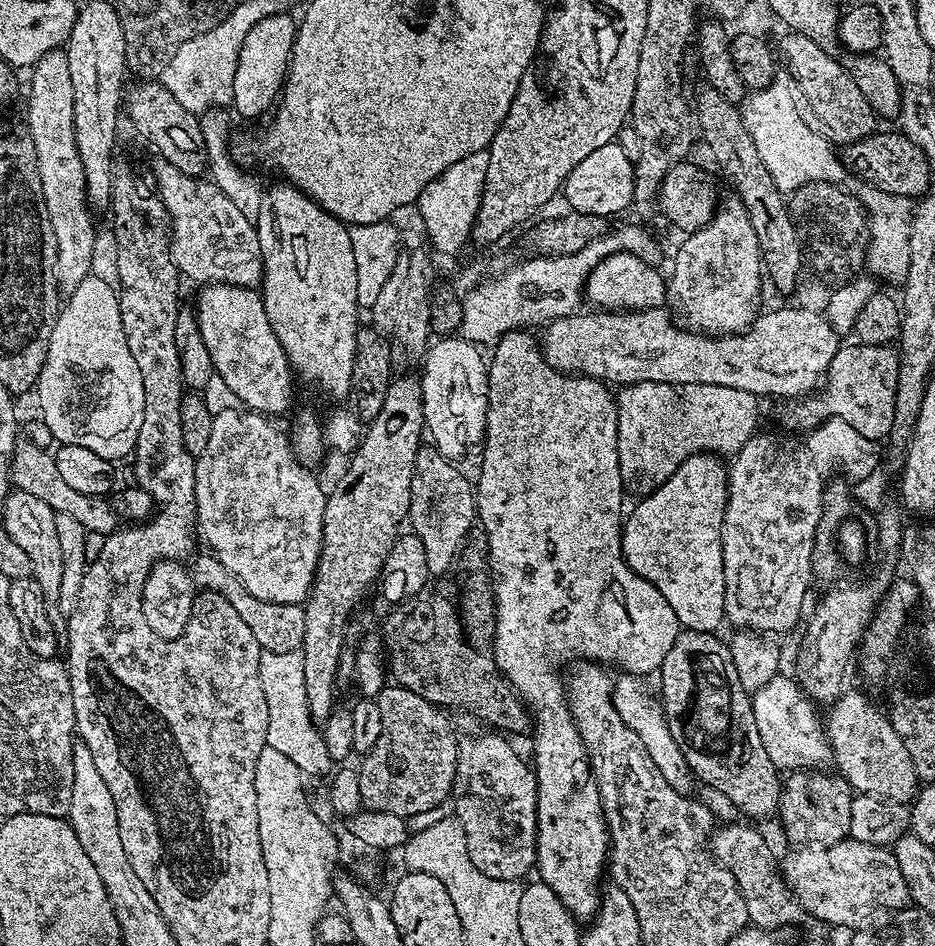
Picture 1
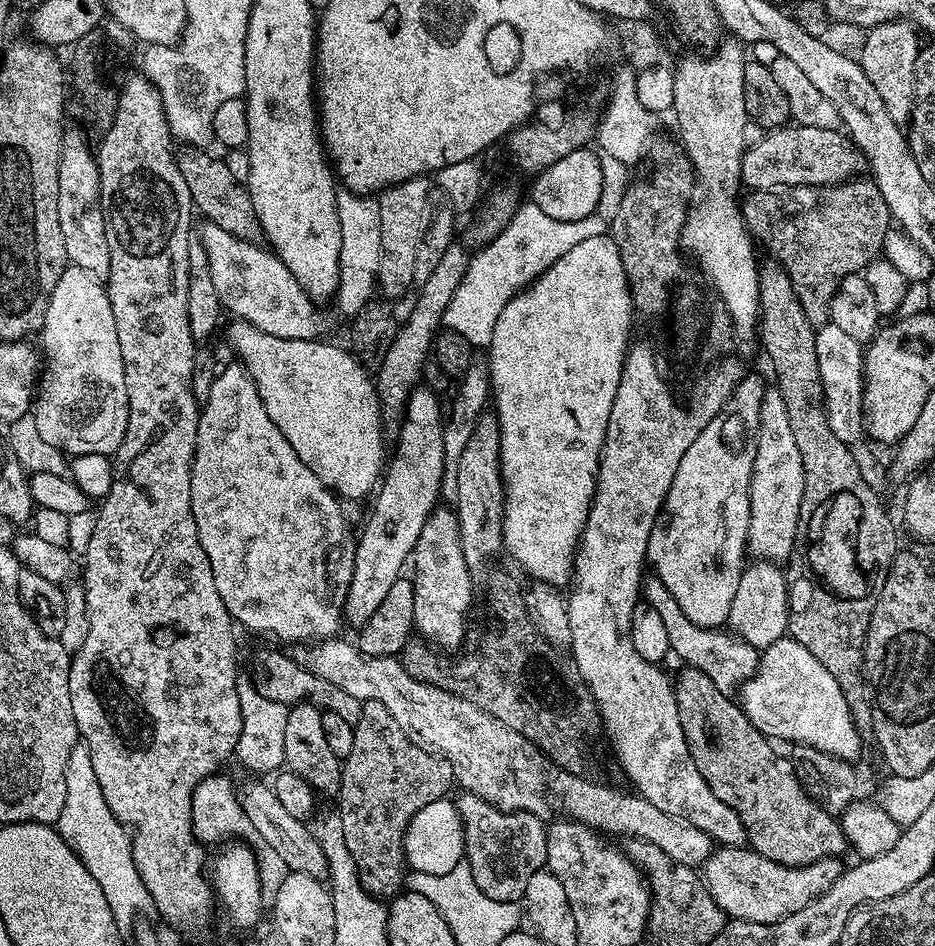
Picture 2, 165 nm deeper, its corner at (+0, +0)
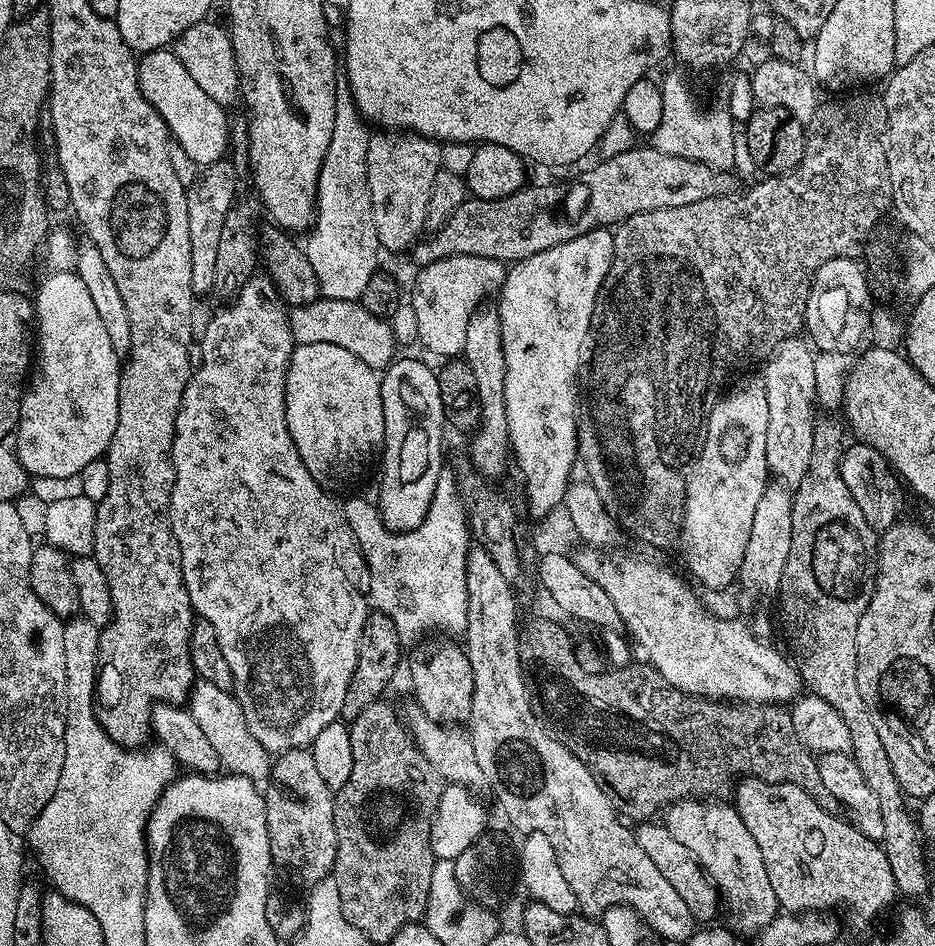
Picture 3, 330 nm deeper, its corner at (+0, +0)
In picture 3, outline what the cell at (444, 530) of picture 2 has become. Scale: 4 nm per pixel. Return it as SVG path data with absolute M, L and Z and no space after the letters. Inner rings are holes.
M428 640L420 644L412 652L412 657L407 657L408 676L412 679L412 688L416 691L415 702L418 708L431 719L444 725L459 725L467 721L472 709L472 695L474 694L474 670L470 670L468 654L459 643L452 640Z

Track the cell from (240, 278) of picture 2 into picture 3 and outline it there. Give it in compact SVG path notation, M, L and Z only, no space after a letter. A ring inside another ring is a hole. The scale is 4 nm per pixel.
M317 298L314 302L292 308L288 312L288 325L296 344L310 342L330 342L330 346L342 346L350 350L354 358L362 358L366 366L383 370L392 363L396 352L396 336L387 319L370 314L357 301L338 301Z

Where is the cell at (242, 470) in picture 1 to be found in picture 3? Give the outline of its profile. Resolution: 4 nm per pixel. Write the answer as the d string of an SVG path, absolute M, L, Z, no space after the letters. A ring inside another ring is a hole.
M256 274L250 280L241 286L240 290L231 299L227 306L221 307L221 312L216 312L212 316L212 321L204 328L204 337L199 337L198 340L198 363L195 365L192 376L188 380L186 390L182 394L182 402L178 410L178 418L176 419L176 433L174 434L174 442L172 443L172 461L174 462L174 486L172 487L172 497L168 503L168 523L172 525L172 533L178 542L178 550L180 551L180 561L182 562L182 578L186 590L190 594L190 602L192 603L192 611L199 618L205 619L214 626L214 631L217 634L218 645L221 647L222 654L225 655L226 663L230 666L230 672L233 675L233 686L231 691L235 695L235 703L242 710L242 714L246 718L246 726L250 730L250 734L254 734L254 738L263 748L270 754L279 754L281 752L289 752L295 748L308 748L314 742L314 738L318 738L318 734L322 734L322 730L326 730L326 726L337 723L341 719L344 703L346 702L346 690L350 690L350 678L354 678L354 666L358 662L358 642L360 635L364 629L366 618L370 614L370 607L364 601L364 596L360 593L360 572L365 567L366 561L364 554L360 550L359 544L356 543L354 534L350 530L350 526L344 517L344 509L339 503L335 504L330 497L327 496L325 489L317 480L310 474L310 470L306 470L306 466L302 462L302 458L298 454L298 450L294 446L294 442L290 438L290 430L286 426L286 402L284 401L284 379L288 373L288 363L292 357L292 349L294 341L292 338L292 331L288 325L288 312L285 305L281 303L275 295L274 285L267 275Z

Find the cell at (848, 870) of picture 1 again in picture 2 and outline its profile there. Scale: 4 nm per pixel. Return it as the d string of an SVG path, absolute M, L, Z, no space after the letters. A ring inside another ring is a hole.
M720 846L712 852L702 865L702 879L708 892L714 898L714 902L722 909L725 917L736 922L749 924L773 924L798 910L802 910L811 900L817 900L819 896L826 894L830 886L839 876L843 875L845 865L836 858L815 860L813 864L803 864L797 868L791 868L785 864L774 862L765 856L759 856L757 852L744 846Z

